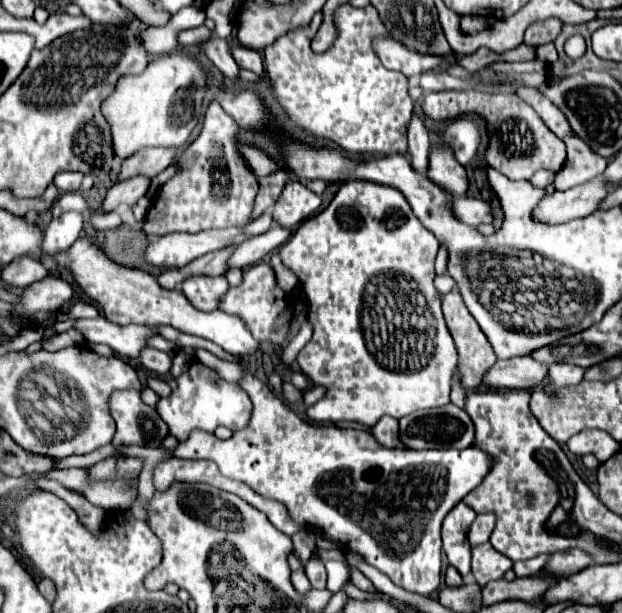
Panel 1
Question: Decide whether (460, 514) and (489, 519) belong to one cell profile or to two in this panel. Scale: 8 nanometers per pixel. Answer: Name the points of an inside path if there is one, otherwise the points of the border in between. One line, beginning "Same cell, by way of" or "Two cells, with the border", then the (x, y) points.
Two cells, with the border (472, 546), (468, 542), (468, 532), (470, 526), (473, 524), (473, 521), (475, 520), (475, 517), (478, 514)

